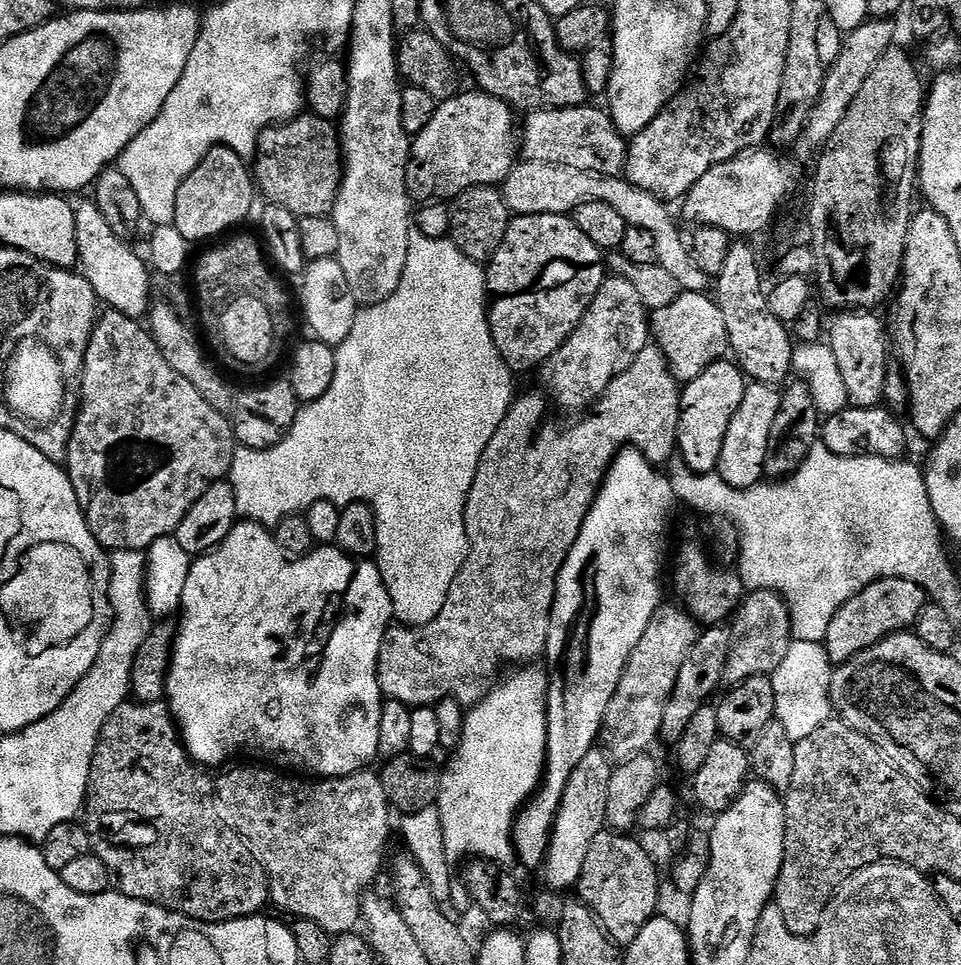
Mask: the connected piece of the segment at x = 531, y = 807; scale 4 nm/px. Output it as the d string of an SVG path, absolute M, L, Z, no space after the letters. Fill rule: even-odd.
M626 448L616 455L612 465L608 467L608 475L604 477L604 485L600 488L600 493L592 503L592 508L588 512L586 522L581 526L578 538L566 558L566 562L560 571L560 577L556 583L556 597L552 607L552 617L550 618L550 634L548 635L548 650L546 653L546 671L548 674L548 753L544 759L544 778L540 781L540 787L536 789L536 795L520 809L516 815L516 825L512 828L512 845L516 848L515 859L521 860L528 868L539 869L544 862L544 856L548 853L548 843L552 837L552 827L556 821L558 810L562 806L562 794L566 790L566 782L570 782L570 776L586 758L597 747L604 730L604 719L606 718L606 706L610 706L610 698L614 698L614 690L618 690L618 682L626 670L626 662L630 654L634 654L634 646L638 646L642 634L646 631L646 626L650 626L650 618L659 610L662 603L660 597L660 563L664 560L664 547L668 544L668 523L672 520L672 507L678 504L672 481L667 475L664 476L657 465L652 464L642 455L637 448Z

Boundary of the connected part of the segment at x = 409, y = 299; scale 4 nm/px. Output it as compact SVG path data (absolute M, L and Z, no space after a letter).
M414 230L410 234L406 270L402 274L398 290L394 290L394 294L386 298L386 302L365 307L357 315L346 342L342 342L336 348L336 369L330 390L326 390L326 394L322 394L322 398L318 398L313 404L303 405L297 411L296 421L288 432L288 437L276 447L262 449L237 447L230 473L236 515L254 524L275 526L285 516L303 513L310 506L314 506L314 502L325 500L341 506L370 504L372 513L376 515L378 530L374 562L380 568L382 582L386 582L386 590L392 599L393 617L401 625L414 628L421 628L424 624L434 622L442 606L446 606L450 586L454 586L454 578L458 578L458 570L462 570L468 557L468 535L464 521L466 498L470 494L470 486L474 486L474 474L478 474L478 462L482 462L482 454L490 438L494 438L498 426L502 426L506 414L512 409L514 399L512 380L514 374L498 354L494 338L490 334L485 269L477 261L466 258L466 254L462 254L462 250L458 250L458 246L452 243L451 239L426 238L426 234Z

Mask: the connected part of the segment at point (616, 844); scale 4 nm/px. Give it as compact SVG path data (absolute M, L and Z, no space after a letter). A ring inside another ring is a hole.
M605 830L590 842L586 866L582 866L575 891L579 900L594 913L613 944L627 946L642 934L642 926L657 915L660 904L660 876L648 852L631 835Z

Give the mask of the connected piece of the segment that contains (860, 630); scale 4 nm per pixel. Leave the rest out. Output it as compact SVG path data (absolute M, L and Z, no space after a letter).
M886 578L876 580L866 590L854 594L838 614L834 614L834 622L830 622L830 630L826 630L824 649L833 665L845 664L868 648L887 639L895 632L906 632L915 629L925 604L929 603L928 593L914 582L906 582L906 578Z

